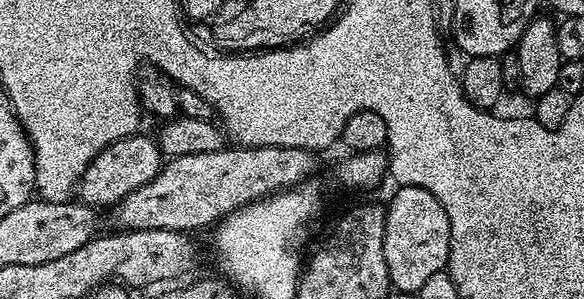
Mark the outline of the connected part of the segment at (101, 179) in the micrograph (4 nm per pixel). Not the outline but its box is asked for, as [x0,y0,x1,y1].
[78,134,164,208]

